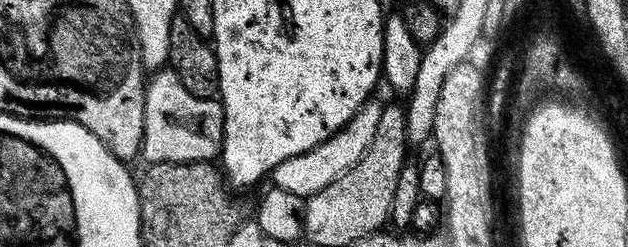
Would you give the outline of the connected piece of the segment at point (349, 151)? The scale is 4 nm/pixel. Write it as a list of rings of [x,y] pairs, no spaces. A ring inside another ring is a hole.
[[[376,100],[365,102],[362,109],[341,130],[334,132],[334,136],[312,150],[290,156],[290,160],[282,160],[282,164],[275,166],[270,175],[271,185],[286,192],[294,192],[294,196],[306,200],[310,195],[322,192],[326,184],[334,184],[334,180],[350,172],[350,168],[354,168],[354,164],[358,164],[358,160],[362,160],[362,156],[370,148],[370,140],[374,140],[374,131],[378,128],[381,109],[381,103],[376,103]]]

